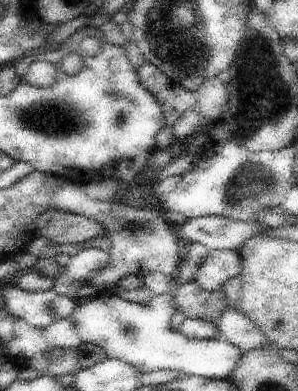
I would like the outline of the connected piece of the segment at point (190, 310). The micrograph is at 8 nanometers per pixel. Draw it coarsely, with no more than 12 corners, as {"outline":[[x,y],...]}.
{"outline":[[192,280],[173,291],[186,318],[218,326],[224,290],[208,292]]}

